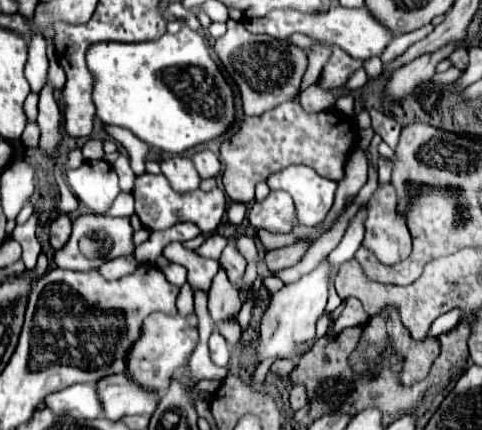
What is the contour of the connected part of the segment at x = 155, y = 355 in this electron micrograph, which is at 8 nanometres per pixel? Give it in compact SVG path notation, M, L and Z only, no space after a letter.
M153 312L143 322L143 336L137 340L129 354L129 376L135 382L153 382L155 390L167 390L171 380L191 358L197 342L199 342L197 314L167 316L165 312Z

